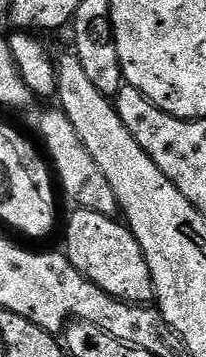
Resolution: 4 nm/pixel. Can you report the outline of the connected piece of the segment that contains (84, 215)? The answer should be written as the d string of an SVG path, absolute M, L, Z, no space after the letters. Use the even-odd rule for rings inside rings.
M75 209L72 212L67 219L67 260L86 279L105 289L105 293L126 303L150 304L155 299L153 277L149 273L145 253L130 226L102 211Z

